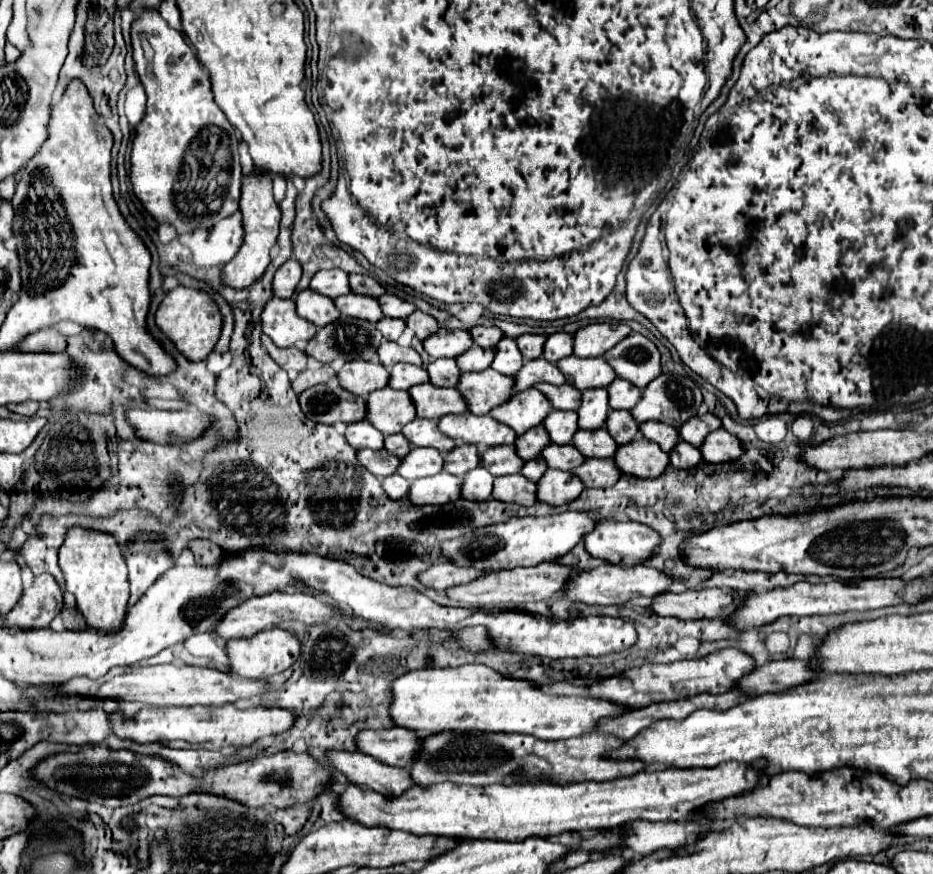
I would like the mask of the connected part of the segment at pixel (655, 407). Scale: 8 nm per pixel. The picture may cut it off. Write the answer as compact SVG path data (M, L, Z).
M661 373L655 381L651 381L645 387L645 391L641 395L641 401L633 409L633 417L635 417L637 423L661 421L661 423L681 427L685 421L689 421L689 417L697 415L697 409L699 409L701 403L703 403L703 395L701 395L699 385L693 379L677 377L673 373Z

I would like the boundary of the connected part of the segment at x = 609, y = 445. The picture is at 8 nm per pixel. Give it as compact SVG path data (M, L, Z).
M579 429L573 437L573 445L585 455L585 457L613 457L617 451L617 443L613 437L609 437L607 429L597 431L583 431Z

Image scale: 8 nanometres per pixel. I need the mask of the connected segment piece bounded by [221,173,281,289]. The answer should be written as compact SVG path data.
M251 173L245 179L243 193L241 193L241 213L243 213L245 239L243 239L243 245L241 245L239 253L223 267L223 273L221 273L221 281L225 285L237 287L237 289L249 287L251 283L255 283L263 275L267 265L271 263L271 255L269 253L271 253L271 247L277 241L281 211L279 211L279 205L273 201L273 191L271 191L269 175Z

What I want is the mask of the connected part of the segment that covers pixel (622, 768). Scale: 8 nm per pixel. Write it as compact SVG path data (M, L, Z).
M445 731L437 733L431 737L423 739L423 749L417 755L417 759L409 765L409 773L417 785L435 785L441 781L451 781L451 783L467 783L475 787L485 787L493 783L503 783L505 777L515 769L521 767L527 775L539 777L539 775L549 775L555 779L555 783L565 785L565 783L575 783L575 781L609 781L609 779L619 779L627 775L641 773L647 769L645 761L615 761L611 757L605 757L605 753L619 749L625 741L619 737L613 737L611 733L599 733L591 731L583 737L573 737L573 739L563 739L563 741L541 741L531 735L507 735L507 733L479 733L479 731Z

